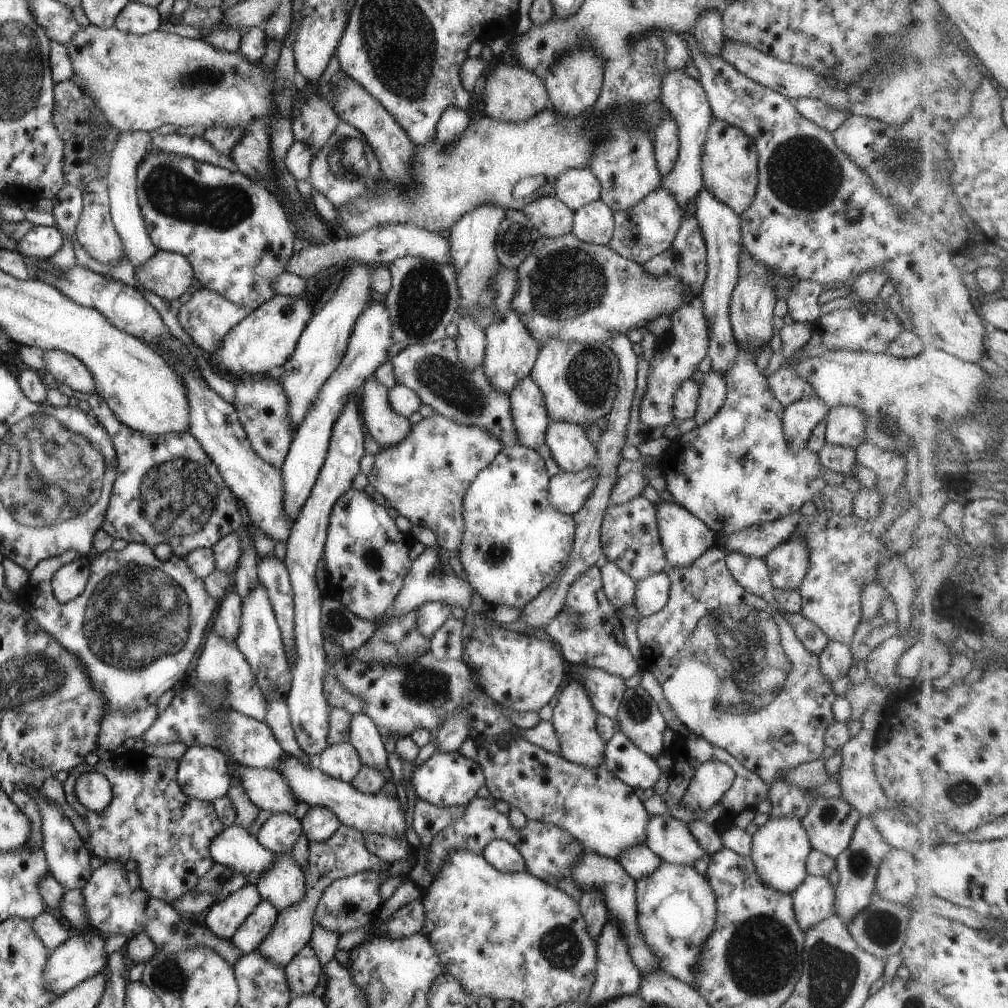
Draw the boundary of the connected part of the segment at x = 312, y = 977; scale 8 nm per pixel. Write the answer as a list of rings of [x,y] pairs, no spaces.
[[[309,943],[305,944],[285,966],[285,978],[291,996],[313,994],[321,975],[321,964]]]

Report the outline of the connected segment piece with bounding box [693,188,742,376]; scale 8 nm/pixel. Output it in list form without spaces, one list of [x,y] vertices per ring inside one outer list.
[[[705,188],[697,194],[694,202],[694,217],[699,222],[699,228],[703,235],[706,246],[707,272],[702,288],[698,294],[701,297],[701,310],[707,322],[707,332],[709,332],[709,344],[706,355],[710,359],[711,372],[717,372],[725,376],[727,368],[733,364],[737,356],[738,346],[732,333],[732,328],[728,319],[730,294],[738,277],[738,256],[741,253],[740,235],[740,215],[735,214],[725,206],[721,200],[715,200],[715,196],[709,196]]]

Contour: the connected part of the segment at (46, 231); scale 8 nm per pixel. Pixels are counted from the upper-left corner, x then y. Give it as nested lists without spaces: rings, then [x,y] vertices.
[[[32,225],[15,244],[15,250],[22,256],[46,259],[61,248],[63,238],[53,226]]]

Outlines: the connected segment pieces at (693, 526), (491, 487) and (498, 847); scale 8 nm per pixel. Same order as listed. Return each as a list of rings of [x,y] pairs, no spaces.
[[[655,504],[655,516],[667,566],[689,565],[715,544],[714,532],[677,504]]]
[[[515,443],[501,448],[493,462],[475,475],[463,495],[461,514],[464,531],[457,553],[467,576],[464,580],[474,593],[485,600],[486,605],[523,608],[565,568],[576,524],[572,516],[559,513],[549,504],[549,478],[544,459],[535,450]]]
[[[501,839],[491,840],[483,850],[482,857],[489,866],[504,873],[518,873],[526,870],[523,857],[510,842]]]

